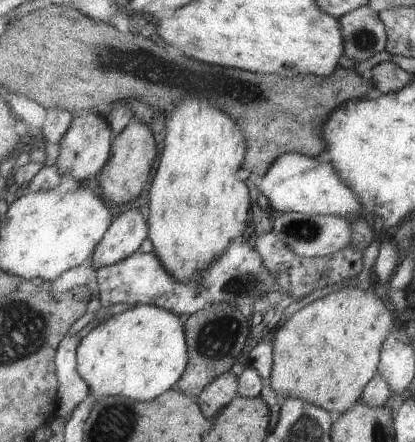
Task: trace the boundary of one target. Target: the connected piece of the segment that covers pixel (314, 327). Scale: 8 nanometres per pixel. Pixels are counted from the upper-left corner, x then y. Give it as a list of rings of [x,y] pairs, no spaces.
[[[337,287],[330,294],[319,298],[318,300],[305,305],[302,309],[299,309],[290,319],[285,320],[282,326],[275,329],[275,333],[272,334],[274,339],[274,365],[273,375],[269,381],[270,387],[273,387],[279,396],[284,398],[298,398],[307,401],[307,403],[314,404],[316,406],[327,409],[329,412],[333,412],[336,415],[349,411],[357,402],[360,401],[365,388],[368,383],[380,371],[380,361],[382,358],[382,350],[385,340],[389,337],[389,334],[395,329],[395,319],[393,319],[393,310],[387,307],[387,303],[381,299],[377,294],[373,293],[373,287],[369,287],[365,290],[355,287],[340,288]]]

